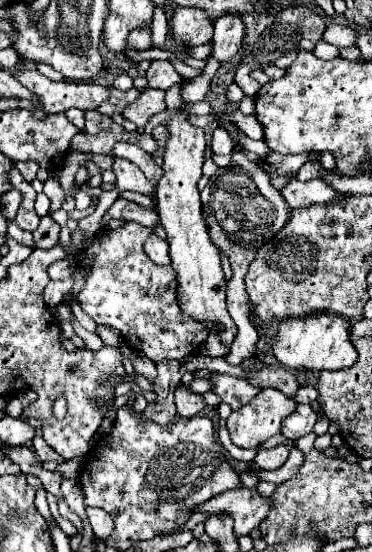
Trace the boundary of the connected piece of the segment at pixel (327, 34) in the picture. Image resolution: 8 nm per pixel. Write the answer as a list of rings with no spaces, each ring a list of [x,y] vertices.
[[[328,24],[324,30],[324,40],[338,46],[338,48],[354,46],[356,30],[352,30],[350,26],[344,26],[344,24]]]

